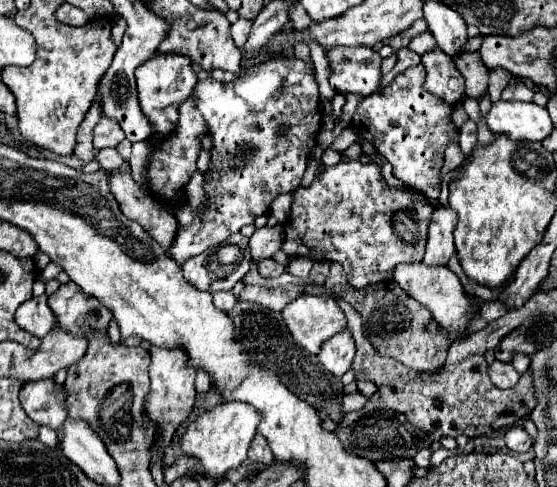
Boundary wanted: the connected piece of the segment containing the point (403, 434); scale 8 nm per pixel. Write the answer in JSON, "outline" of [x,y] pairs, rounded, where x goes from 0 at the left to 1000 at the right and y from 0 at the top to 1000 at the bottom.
{"outline":[[[605,616],[623,649],[623,674],[637,698],[637,739],[634,764],[641,780],[666,780],[677,789],[677,805],[662,825],[641,842],[616,850],[601,891],[616,908],[619,924],[659,945],[706,945],[706,940],[741,940],[756,920],[774,916],[795,895],[871,895],[892,883],[907,883],[961,838],[961,797],[957,760],[950,756],[921,797],[899,801],[874,772],[871,731],[849,727],[824,747],[799,747],[774,764],[749,764],[706,735],[677,731],[673,715],[652,686],[652,661],[645,641],[637,641],[616,616]]]}

